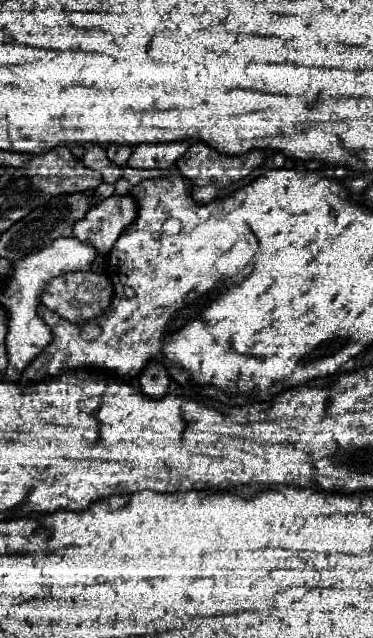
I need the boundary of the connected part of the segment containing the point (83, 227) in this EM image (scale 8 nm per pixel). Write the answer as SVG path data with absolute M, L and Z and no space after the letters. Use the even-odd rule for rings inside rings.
M113 195L93 205L83 219L73 225L73 237L93 245L99 255L107 255L125 225L133 221L135 201L127 195Z

